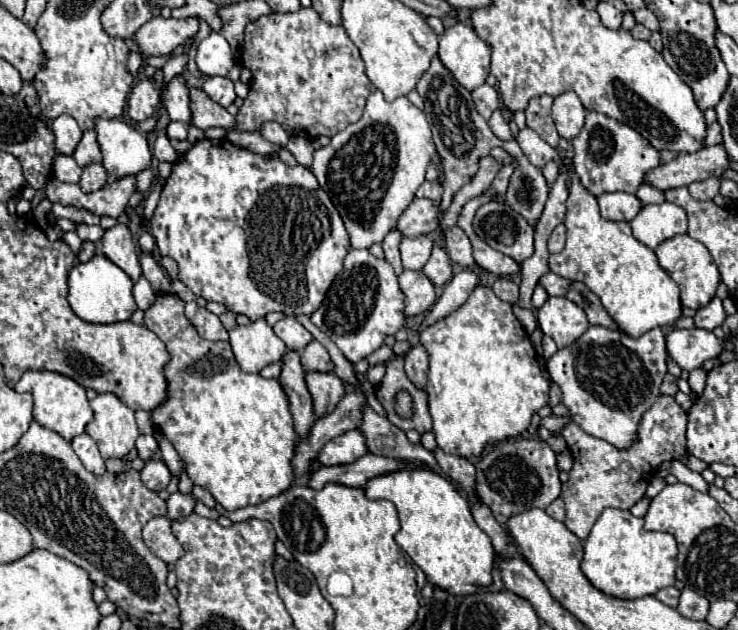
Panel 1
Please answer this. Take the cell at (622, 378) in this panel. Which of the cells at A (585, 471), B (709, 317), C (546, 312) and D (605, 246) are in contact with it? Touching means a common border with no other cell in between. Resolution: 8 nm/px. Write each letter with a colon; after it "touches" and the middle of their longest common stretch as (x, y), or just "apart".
A: touches (606, 440)
B: apart
C: touches (574, 340)
D: touches (640, 334)

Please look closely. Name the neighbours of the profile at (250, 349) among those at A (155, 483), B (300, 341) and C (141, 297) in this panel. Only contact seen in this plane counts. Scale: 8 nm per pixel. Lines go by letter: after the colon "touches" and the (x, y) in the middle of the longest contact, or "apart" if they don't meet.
A: apart
B: touches (279, 338)
C: apart

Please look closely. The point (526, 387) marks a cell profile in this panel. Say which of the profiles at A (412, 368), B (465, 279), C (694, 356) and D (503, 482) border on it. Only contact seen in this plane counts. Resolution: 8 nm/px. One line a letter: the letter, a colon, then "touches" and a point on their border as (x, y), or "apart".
A: touches (428, 361)
B: touches (453, 311)
C: apart
D: touches (495, 443)

